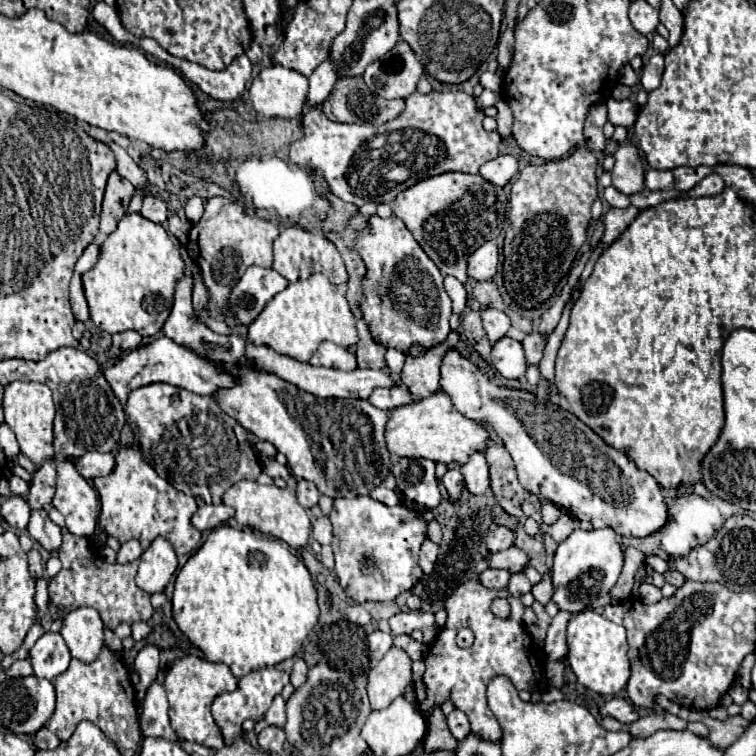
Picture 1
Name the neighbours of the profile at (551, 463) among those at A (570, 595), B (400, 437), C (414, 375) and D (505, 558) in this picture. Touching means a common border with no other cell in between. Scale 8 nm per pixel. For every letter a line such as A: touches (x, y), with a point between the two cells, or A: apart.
A: touches (611, 528)
B: touches (459, 410)
C: touches (441, 365)
D: apart

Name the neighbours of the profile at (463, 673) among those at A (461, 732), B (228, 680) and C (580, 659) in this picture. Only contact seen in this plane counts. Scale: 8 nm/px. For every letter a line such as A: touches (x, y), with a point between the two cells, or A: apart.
A: touches (466, 715)
B: apart
C: apart

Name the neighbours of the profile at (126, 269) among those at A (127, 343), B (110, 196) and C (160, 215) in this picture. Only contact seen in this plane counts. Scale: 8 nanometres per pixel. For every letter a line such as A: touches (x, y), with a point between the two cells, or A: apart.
A: touches (128, 330)
B: touches (116, 226)
C: touches (149, 219)

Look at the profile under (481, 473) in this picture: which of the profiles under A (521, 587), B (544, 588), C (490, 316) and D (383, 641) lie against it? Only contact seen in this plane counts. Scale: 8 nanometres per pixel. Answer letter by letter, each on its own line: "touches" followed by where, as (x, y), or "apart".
A: apart
B: apart
C: apart
D: apart

